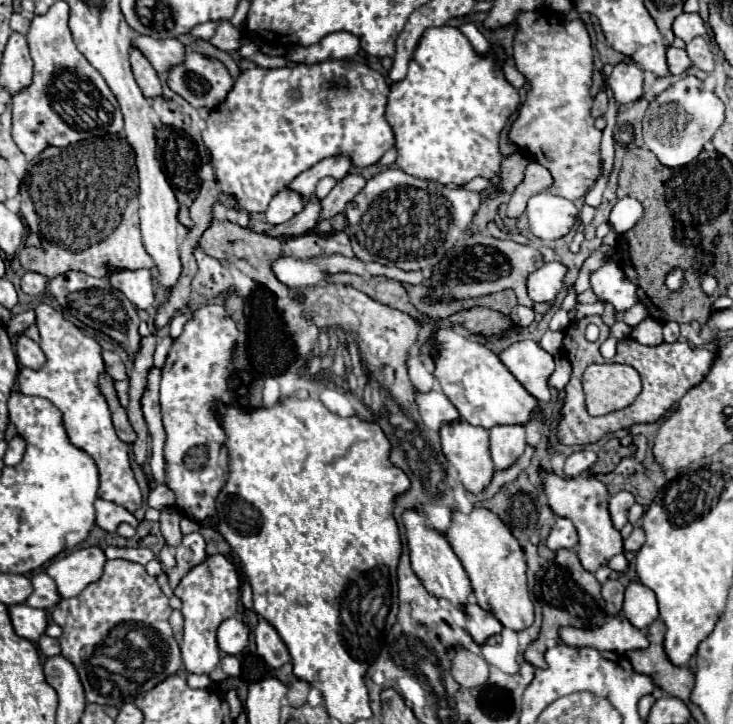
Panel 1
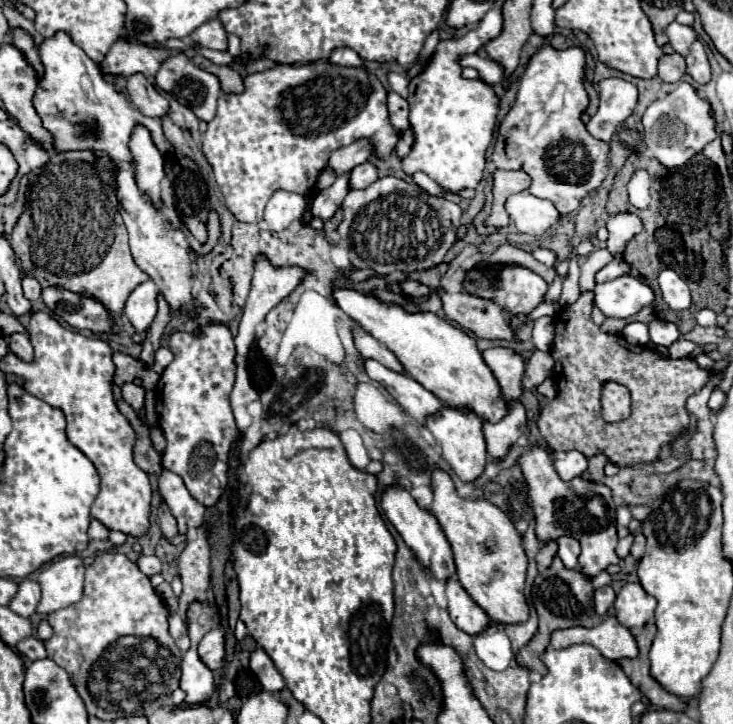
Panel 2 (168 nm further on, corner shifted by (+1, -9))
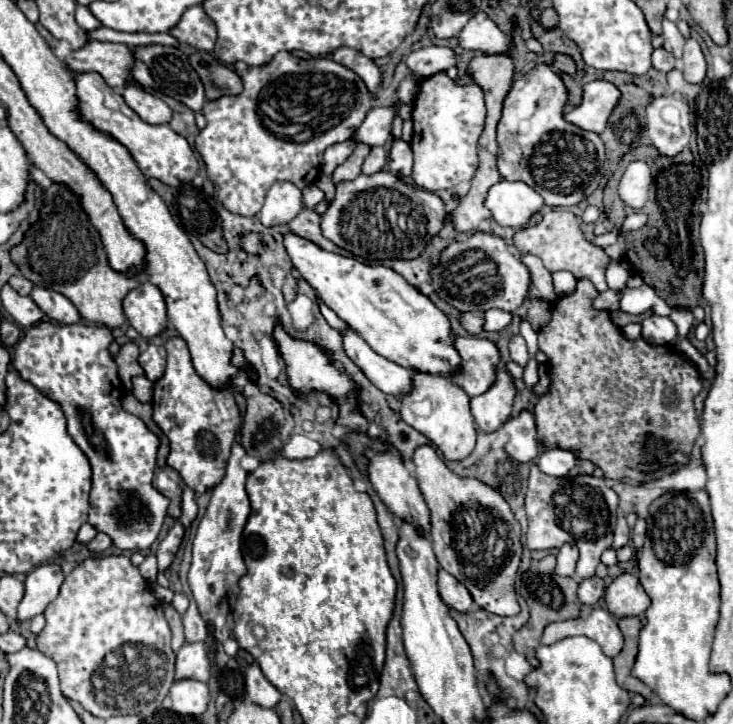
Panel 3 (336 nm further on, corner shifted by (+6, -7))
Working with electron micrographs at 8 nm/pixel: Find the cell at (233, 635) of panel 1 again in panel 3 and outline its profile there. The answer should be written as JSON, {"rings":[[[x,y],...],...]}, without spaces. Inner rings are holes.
{"rings":[[[203,641],[185,643],[179,649],[177,665],[175,665],[175,679],[197,679],[197,681],[207,683],[209,659],[207,659],[207,649]]]}

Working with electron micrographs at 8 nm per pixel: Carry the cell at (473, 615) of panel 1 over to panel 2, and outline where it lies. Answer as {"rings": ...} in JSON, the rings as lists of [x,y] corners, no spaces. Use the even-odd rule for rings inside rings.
{"rings":[[[452,575],[446,581],[446,597],[448,597],[448,611],[452,613],[452,621],[456,623],[458,629],[466,631],[468,635],[478,635],[488,627],[488,615],[466,593],[456,575]]]}

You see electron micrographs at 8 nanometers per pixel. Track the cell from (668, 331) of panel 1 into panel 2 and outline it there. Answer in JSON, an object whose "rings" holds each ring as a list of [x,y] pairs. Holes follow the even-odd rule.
{"rings":[[[656,319],[652,321],[650,325],[650,341],[654,345],[662,345],[662,347],[670,347],[678,337],[680,337],[680,331],[674,323],[670,321],[662,321],[662,319]]]}

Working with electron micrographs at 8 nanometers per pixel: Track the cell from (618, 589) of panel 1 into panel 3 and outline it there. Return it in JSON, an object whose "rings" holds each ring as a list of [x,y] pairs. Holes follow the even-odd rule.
{"rings":[[[589,577],[589,579],[583,579],[579,583],[579,589],[577,589],[577,595],[579,595],[579,601],[585,603],[585,605],[595,605],[605,593],[605,583],[603,579],[599,577]]]}

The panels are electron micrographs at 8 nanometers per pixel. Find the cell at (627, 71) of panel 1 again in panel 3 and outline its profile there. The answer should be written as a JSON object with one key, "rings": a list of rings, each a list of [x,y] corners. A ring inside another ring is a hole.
{"rings":[[[603,79],[591,81],[583,85],[583,103],[567,113],[565,119],[585,131],[599,135],[605,131],[607,119],[615,109],[615,103],[619,103],[619,95],[621,91],[613,83]]]}

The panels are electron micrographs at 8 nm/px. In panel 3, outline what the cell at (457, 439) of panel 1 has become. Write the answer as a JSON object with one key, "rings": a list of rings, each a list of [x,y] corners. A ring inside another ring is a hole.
{"rings":[[[415,373],[413,391],[407,397],[401,397],[401,417],[419,433],[427,435],[427,439],[443,453],[445,459],[463,461],[473,453],[477,441],[477,429],[469,409],[469,399],[471,397],[459,385],[443,375]]]}

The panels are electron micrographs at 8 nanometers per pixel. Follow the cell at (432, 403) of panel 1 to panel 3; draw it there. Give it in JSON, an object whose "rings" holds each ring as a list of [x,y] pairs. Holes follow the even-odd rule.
{"rings":[[[347,331],[343,335],[343,347],[347,357],[365,373],[365,377],[383,393],[393,397],[403,397],[411,393],[413,373],[397,363],[387,361],[377,355],[355,331]]]}

